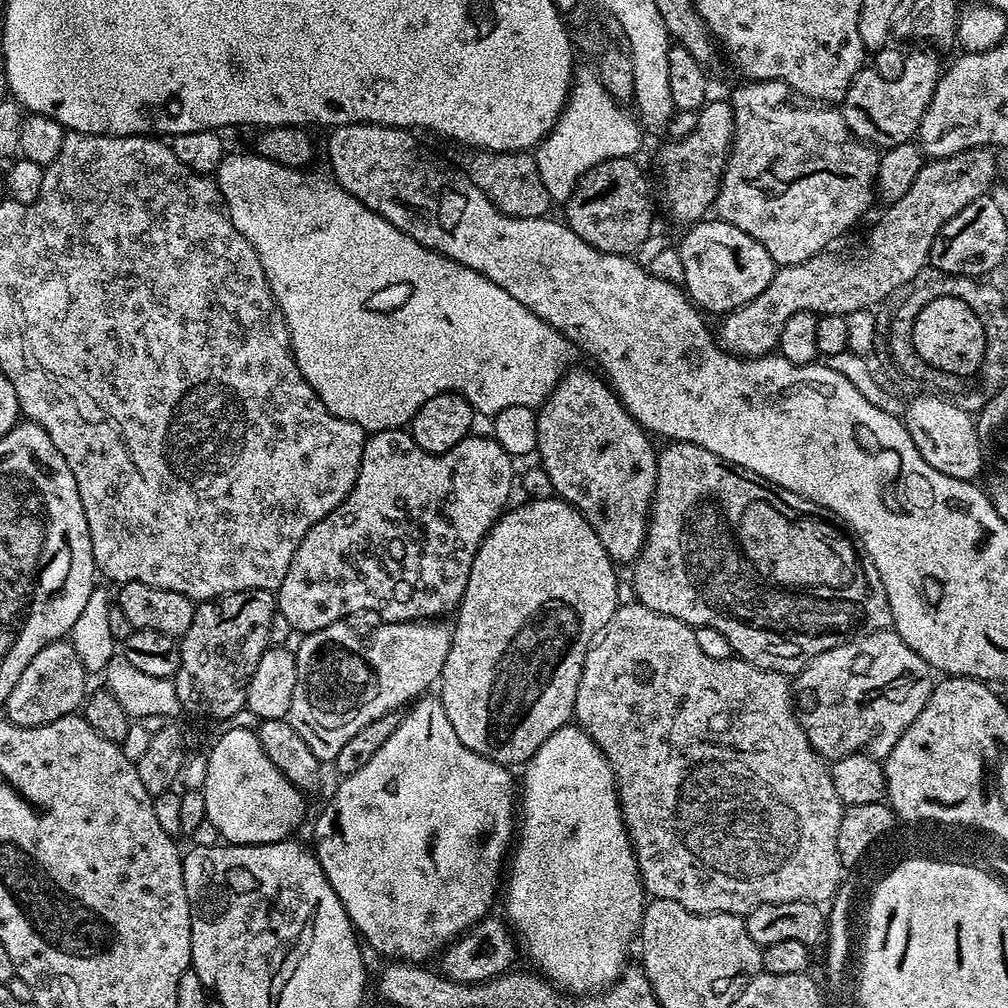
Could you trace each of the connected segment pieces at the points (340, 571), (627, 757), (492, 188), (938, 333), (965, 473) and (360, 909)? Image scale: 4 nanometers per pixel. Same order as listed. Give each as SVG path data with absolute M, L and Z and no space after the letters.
M391 428L381 432L373 432L365 439L362 450L362 462L356 475L350 494L322 522L310 526L306 538L294 550L294 558L290 562L290 570L286 570L286 578L282 578L278 591L275 593L278 612L286 616L290 626L297 633L307 634L320 628L331 628L347 612L377 612L384 622L407 622L410 620L427 621L429 618L440 618L443 612L451 613L459 605L464 596L466 582L470 578L470 566L474 562L474 554L480 549L480 543L488 535L492 525L504 515L509 507L508 499L512 496L512 464L513 457L491 435L476 436L469 434L465 440L458 442L445 452L427 452L414 442L411 431L404 428Z
M631 602L632 604L621 603L616 609L614 618L610 618L610 622L606 622L606 626L592 639L592 647L589 648L584 665L582 666L582 678L578 682L578 694L576 695L576 710L574 720L579 727L584 729L584 733L591 738L596 745L602 750L602 754L608 760L608 765L612 767L612 773L616 779L616 792L620 796L620 813L624 815L624 824L628 827L628 836L632 840L632 849L636 851L636 861L640 867L640 880L644 884L644 891L649 897L657 900L669 900L670 902L678 902L682 906L686 906L686 910L691 912L734 912L737 914L746 914L750 910L754 910L763 904L770 902L798 902L799 900L814 900L817 902L831 901L839 890L842 883L842 865L838 858L838 826L840 825L840 814L842 805L838 798L838 790L834 790L834 782L829 765L826 763L825 757L815 752L812 744L806 738L806 734L802 730L802 726L796 720L794 711L794 696L790 691L790 680L783 672L771 672L765 668L754 666L750 662L739 658L731 658L729 660L719 660L718 658L710 658L698 646L695 638L694 628L691 624L684 624L678 618L670 618L658 614L654 610L650 610L645 604L639 602Z
M480 150L475 155L466 168L466 174L498 211L519 220L539 220L549 215L550 197L546 185L542 182L542 174L538 174L536 157L531 151Z
M942 295L936 300L931 300L918 314L912 337L918 354L930 366L949 371L950 374L961 378L975 377L979 373L987 339L984 336L982 322L966 302Z
M936 394L920 396L912 400L902 412L905 428L908 429L914 446L942 474L959 480L975 481L976 475L986 468L984 449L976 433L976 421L969 413L964 412L951 399L941 398Z
M425 694L411 705L409 716L405 715L400 724L382 742L378 754L358 770L358 774L343 777L332 796L332 801L320 812L316 820L316 845L314 851L319 860L330 886L341 899L346 914L352 921L357 933L365 936L366 942L372 947L372 952L388 956L392 962L428 962L428 959L439 957L440 953L453 940L464 935L480 920L489 915L492 903L497 903L498 893L502 888L502 873L506 868L506 857L514 840L514 820L512 824L512 776L507 767L496 764L485 756L474 754L462 742L458 742L458 734L454 734L454 726L444 713L444 707L435 695Z

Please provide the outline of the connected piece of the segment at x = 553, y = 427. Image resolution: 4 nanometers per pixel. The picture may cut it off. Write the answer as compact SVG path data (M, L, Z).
M569 367L565 371L537 411L536 452L540 456L539 463L549 476L559 499L573 504L589 518L597 518L598 515L604 518L600 521L597 519L594 527L608 557L617 565L631 565L644 549L644 539L648 536L650 509L656 495L658 452L652 449L653 437L625 410L611 387L595 371L587 372L584 368L576 367Z

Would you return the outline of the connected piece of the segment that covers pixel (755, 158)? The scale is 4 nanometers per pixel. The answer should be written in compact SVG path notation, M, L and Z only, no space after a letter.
M758 80L744 82L741 88L736 88L730 95L732 113L734 114L734 126L736 134L732 142L732 150L728 158L728 166L724 170L724 177L720 179L720 189L716 195L714 212L721 220L725 220L730 226L750 234L750 238L757 240L770 254L770 258L776 265L797 264L806 262L806 258L814 258L818 253L825 251L847 228L856 224L856 219L868 208L868 191L873 191L876 174L880 170L881 153L875 147L869 146L858 139L846 126L843 111L832 106L804 106L808 108L795 108L788 101L790 89L780 80Z

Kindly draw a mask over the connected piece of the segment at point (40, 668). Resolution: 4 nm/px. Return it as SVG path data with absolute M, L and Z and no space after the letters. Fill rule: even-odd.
M63 639L47 644L34 654L34 658L30 658L30 666L22 670L22 678L14 682L14 690L10 690L8 697L2 701L2 708L8 711L8 723L33 728L73 715L85 703L84 676L86 669L71 642Z

